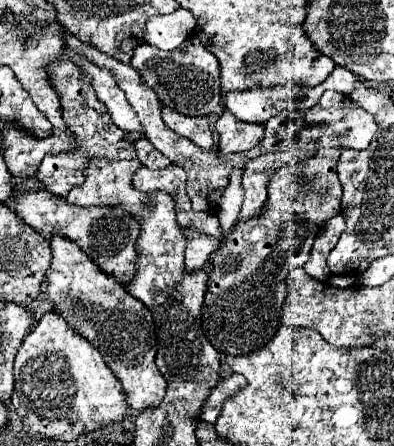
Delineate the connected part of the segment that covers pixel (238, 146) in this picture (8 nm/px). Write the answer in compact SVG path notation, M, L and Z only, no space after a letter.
M228 111L216 121L216 133L220 135L220 153L240 153L256 147L264 137L264 125L252 125L236 121Z

